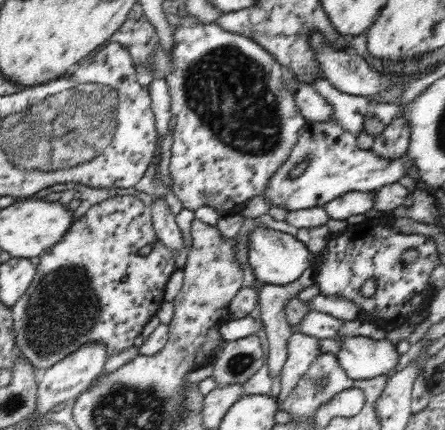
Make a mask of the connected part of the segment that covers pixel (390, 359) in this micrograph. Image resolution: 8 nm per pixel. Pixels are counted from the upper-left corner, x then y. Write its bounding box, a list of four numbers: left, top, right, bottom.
[332,336,398,379]

